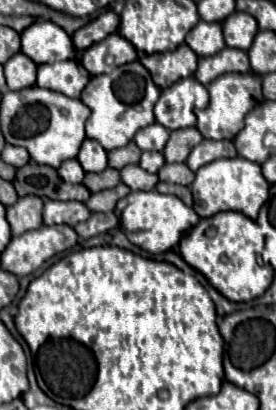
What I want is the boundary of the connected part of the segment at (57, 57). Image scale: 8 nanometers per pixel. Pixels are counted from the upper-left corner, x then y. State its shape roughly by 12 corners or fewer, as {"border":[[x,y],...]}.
{"border":[[36,21],[22,53],[36,65],[78,59],[62,27]]}

